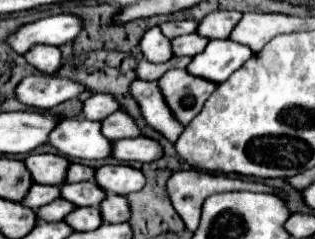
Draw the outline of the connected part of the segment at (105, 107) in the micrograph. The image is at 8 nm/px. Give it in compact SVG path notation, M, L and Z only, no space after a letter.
M92 94L86 102L84 102L84 116L88 120L104 120L106 116L110 116L110 112L118 112L122 106L116 100L116 96L110 94Z

